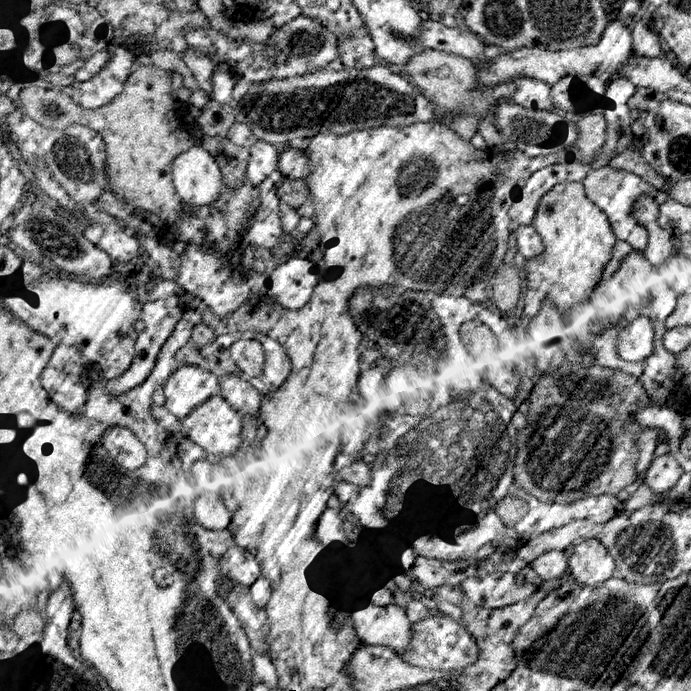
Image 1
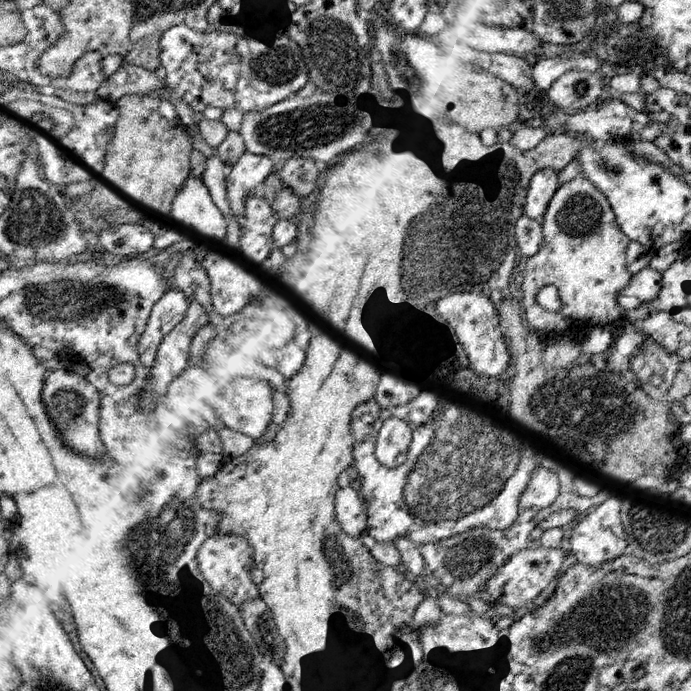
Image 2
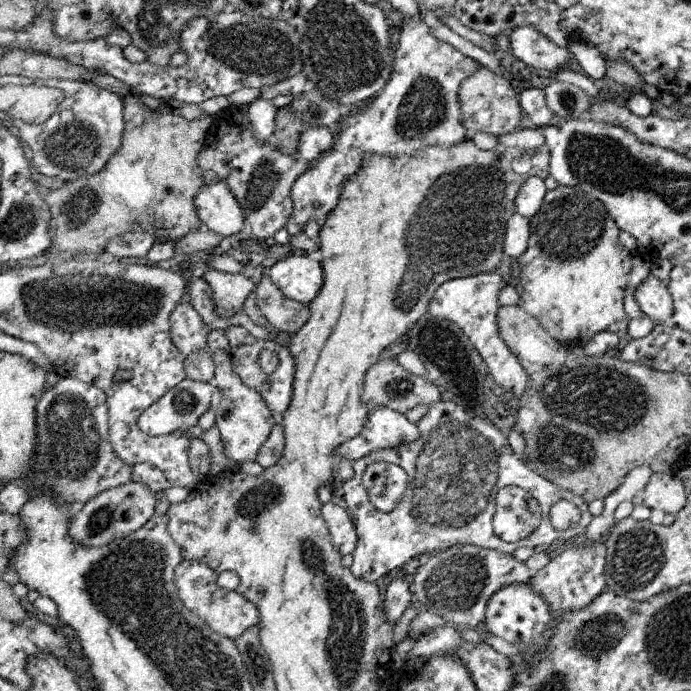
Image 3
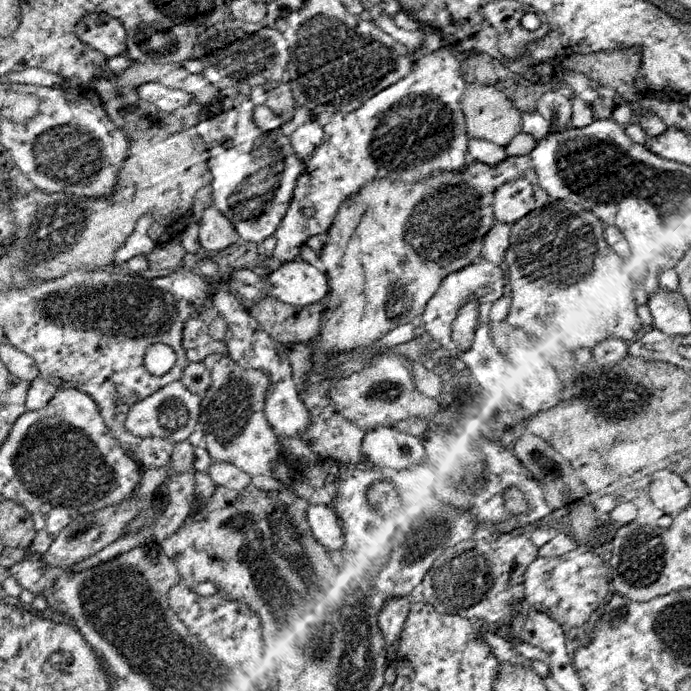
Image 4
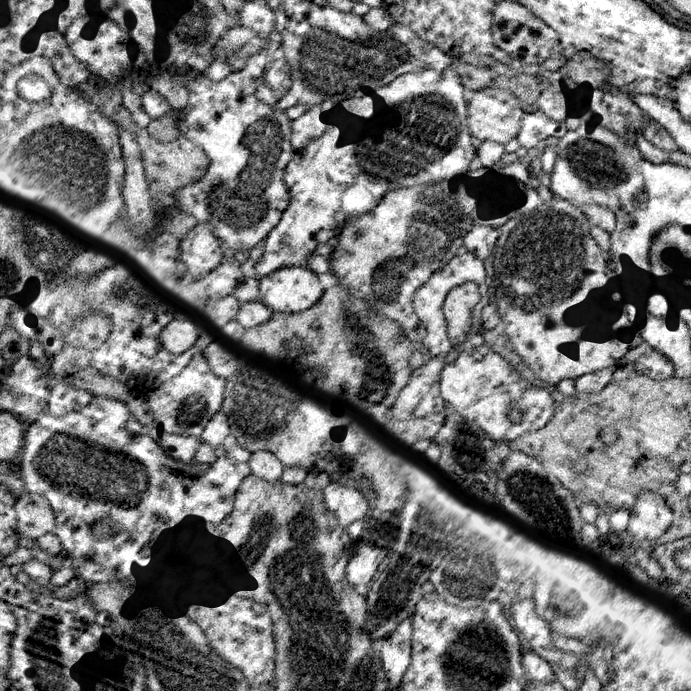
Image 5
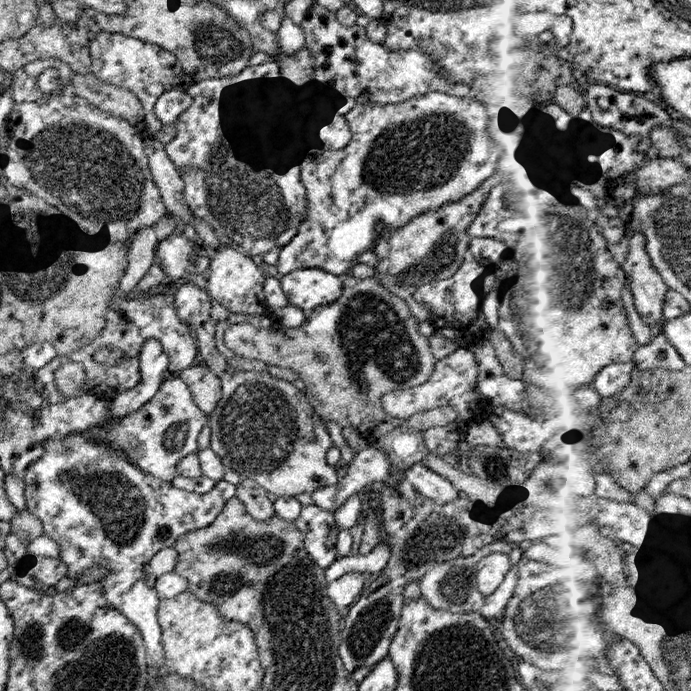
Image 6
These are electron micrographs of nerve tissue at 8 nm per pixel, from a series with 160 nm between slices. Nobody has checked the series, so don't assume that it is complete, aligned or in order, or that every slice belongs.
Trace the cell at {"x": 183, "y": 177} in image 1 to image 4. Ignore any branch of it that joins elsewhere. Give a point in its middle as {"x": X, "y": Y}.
{"x": 217, "y": 232}

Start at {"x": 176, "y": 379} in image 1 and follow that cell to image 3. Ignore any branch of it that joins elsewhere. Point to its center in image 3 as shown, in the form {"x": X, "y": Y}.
{"x": 185, "y": 404}

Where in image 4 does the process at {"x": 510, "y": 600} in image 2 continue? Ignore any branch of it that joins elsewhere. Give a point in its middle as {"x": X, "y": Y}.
{"x": 530, "y": 626}

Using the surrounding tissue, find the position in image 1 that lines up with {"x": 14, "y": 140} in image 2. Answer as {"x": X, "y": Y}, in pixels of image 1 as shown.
{"x": 6, "y": 146}

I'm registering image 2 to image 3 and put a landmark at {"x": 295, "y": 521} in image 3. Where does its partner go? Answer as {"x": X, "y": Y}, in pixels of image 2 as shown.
{"x": 307, "y": 502}

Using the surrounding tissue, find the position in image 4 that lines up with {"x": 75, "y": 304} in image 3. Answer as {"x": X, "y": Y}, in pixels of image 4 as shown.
{"x": 69, "y": 310}

